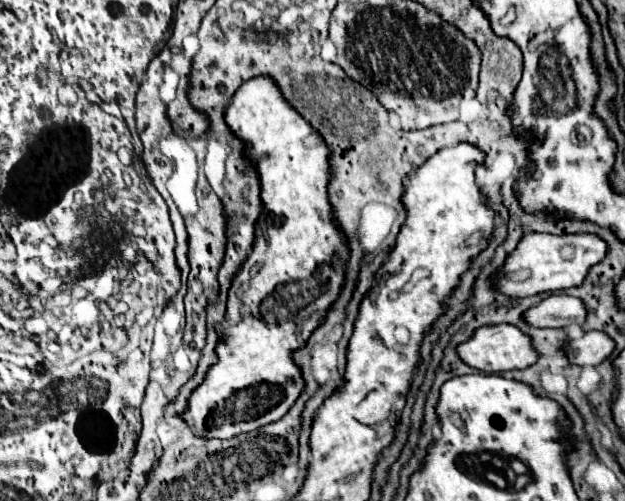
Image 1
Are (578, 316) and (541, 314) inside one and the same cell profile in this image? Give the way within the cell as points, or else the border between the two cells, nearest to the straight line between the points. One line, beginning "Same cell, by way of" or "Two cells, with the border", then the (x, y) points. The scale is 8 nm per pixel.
Same cell, by way of (561, 310)

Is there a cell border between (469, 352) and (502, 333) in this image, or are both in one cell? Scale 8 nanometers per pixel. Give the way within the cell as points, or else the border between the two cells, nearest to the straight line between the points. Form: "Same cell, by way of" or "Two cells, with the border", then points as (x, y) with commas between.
Same cell, by way of (485, 340)

